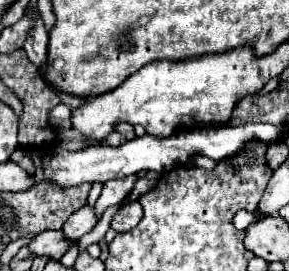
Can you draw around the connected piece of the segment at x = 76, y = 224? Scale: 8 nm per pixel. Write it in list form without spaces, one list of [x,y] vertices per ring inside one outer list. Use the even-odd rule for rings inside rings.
[[[85,205],[85,207],[81,207],[81,211],[75,211],[65,221],[63,233],[65,233],[67,239],[81,239],[85,233],[89,233],[97,225],[97,221],[99,221],[99,217],[97,217],[95,209]]]

